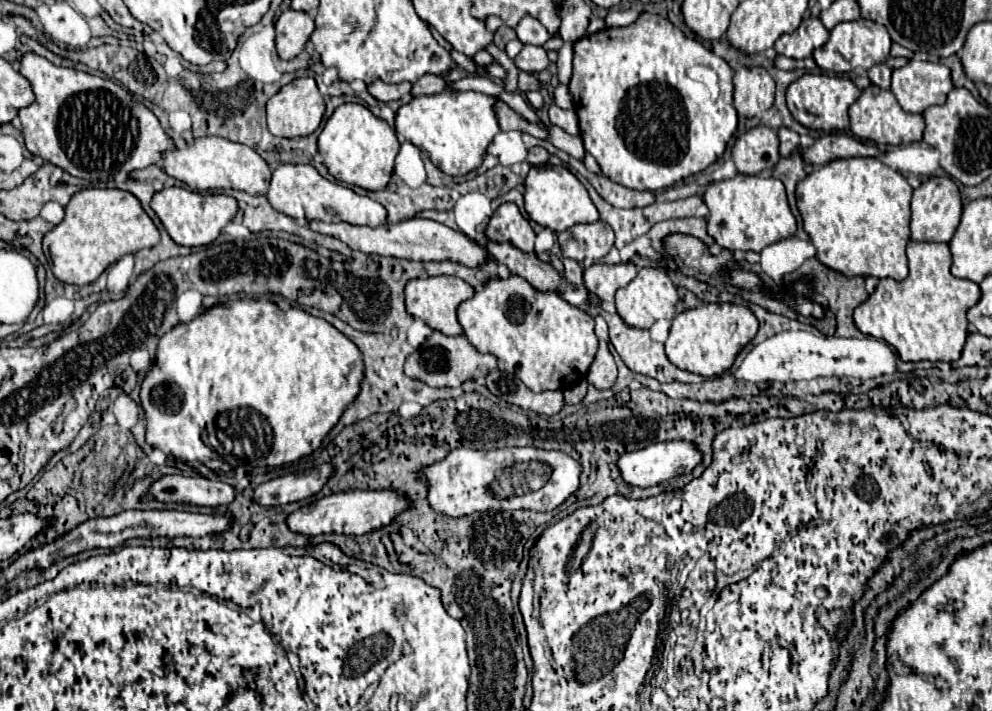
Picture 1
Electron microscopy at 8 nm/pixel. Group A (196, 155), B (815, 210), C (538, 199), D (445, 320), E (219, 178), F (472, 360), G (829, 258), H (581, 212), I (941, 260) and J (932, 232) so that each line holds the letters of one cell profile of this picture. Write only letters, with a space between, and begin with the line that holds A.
A E
B G
C H
D
F
I
J

